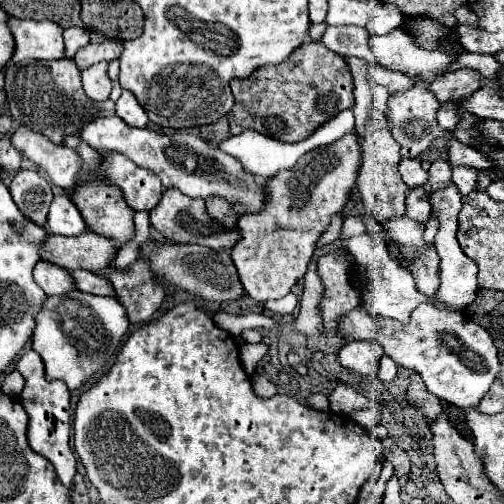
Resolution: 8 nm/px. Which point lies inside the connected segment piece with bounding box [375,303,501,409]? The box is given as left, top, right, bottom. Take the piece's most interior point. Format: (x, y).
(461, 375)

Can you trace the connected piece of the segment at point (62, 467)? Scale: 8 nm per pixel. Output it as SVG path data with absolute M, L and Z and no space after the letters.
M27 351L19 361L17 361L17 371L25 377L25 389L19 395L21 405L29 413L29 429L27 429L27 439L33 451L39 455L47 457L57 471L59 481L67 487L73 489L73 477L77 473L77 459L75 453L69 445L71 439L71 395L65 383L49 383L45 379L45 367L41 361L41 355L37 351Z

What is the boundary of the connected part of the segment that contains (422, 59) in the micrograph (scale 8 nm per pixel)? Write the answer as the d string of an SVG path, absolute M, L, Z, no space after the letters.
M397 27L393 31L389 31L387 35L373 35L369 41L369 47L377 59L377 63L387 69L387 71L395 71L395 73L403 73L407 77L419 77L425 81L425 85L433 83L437 77L441 77L445 73L445 69L455 61L453 53L457 53L461 49L459 45L459 35L455 29L451 29L449 39L445 39L443 43L439 43L435 49L423 49L415 43L415 37L411 33L407 33L405 29Z

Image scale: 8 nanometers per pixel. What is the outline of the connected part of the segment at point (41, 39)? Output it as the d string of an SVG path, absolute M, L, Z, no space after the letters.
M17 17L7 21L15 40L14 63L25 60L53 60L63 57L63 33L57 23L37 23Z

